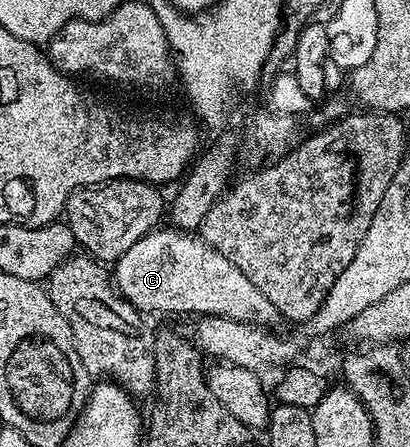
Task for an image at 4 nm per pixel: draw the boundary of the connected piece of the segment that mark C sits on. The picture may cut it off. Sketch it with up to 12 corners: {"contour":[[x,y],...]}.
{"contour":[[197,234],[113,264],[136,310],[277,328],[276,305]]}

